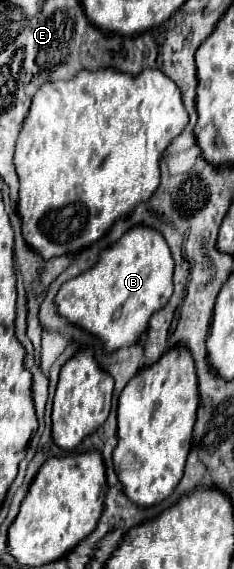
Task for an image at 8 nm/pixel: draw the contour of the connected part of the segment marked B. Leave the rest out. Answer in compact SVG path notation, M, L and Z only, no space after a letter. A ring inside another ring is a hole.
M139 225L105 249L95 267L67 281L59 289L59 313L71 323L97 335L103 341L105 351L121 349L141 339L147 331L149 317L167 305L173 293L171 277L173 259L165 239L155 229Z

